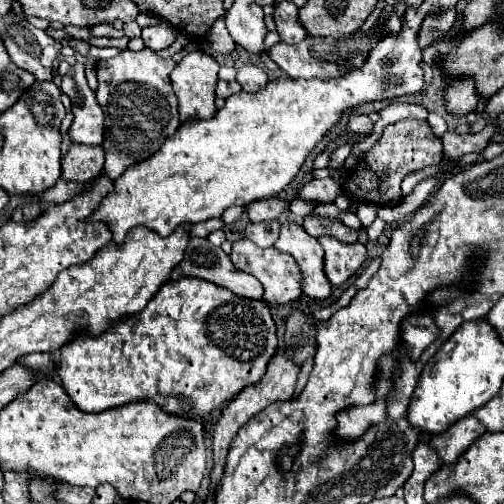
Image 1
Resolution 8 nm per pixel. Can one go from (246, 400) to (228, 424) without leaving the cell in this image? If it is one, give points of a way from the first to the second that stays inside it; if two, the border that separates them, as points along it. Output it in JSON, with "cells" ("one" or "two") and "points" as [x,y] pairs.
{"cells":"one","points":[[228,421]]}

